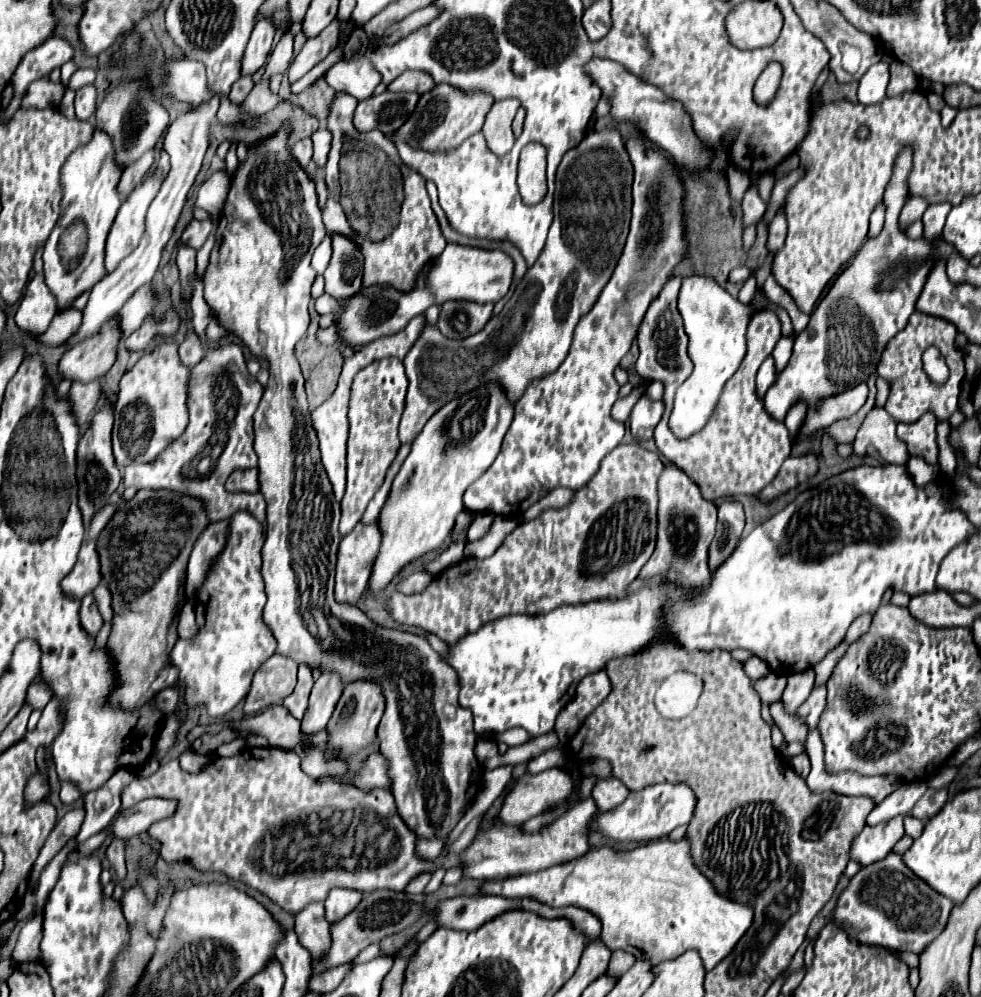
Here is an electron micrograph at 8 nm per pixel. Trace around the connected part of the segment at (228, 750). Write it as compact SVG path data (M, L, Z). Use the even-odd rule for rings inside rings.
M235 738L235 740L229 742L229 744L221 744L215 752L217 752L217 756L233 756L233 754L237 754L243 746L245 746L245 742L243 742L241 738Z

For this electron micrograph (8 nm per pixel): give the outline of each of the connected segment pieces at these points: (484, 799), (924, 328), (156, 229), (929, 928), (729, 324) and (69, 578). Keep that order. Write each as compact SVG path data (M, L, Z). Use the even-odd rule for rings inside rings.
M499 766L499 768L495 768L495 770L485 772L483 788L481 788L481 792L479 792L475 804L471 806L471 810L461 818L461 822L458 822L451 831L445 847L459 838L466 828L467 822L471 822L471 820L477 818L477 816L483 816L483 814L489 810L489 804L495 802L495 798L503 792L505 784L511 780L511 772L513 772L513 766Z
M913 312L905 330L891 338L877 366L877 374L889 382L891 392L889 392L885 410L897 422L915 422L927 410L933 412L937 420L947 420L958 409L959 386L963 380L963 354L961 350L955 348L956 335L957 328L951 322L921 314L921 312ZM927 346L937 346L941 354L945 356L945 362L949 366L949 380L943 386L931 382L923 370L921 354L925 352Z
M213 98L207 106L201 106L199 110L191 110L191 112L179 116L167 128L163 146L165 146L165 152L171 156L171 170L169 170L169 176L165 178L159 194L155 196L155 200L151 202L151 206L147 210L145 234L143 234L139 246L123 260L123 264L119 264L113 274L103 276L103 280L99 280L99 284L95 284L95 288L91 290L91 296L89 296L89 304L83 310L83 324L81 324L79 332L67 342L69 346L75 346L77 342L93 336L103 326L103 322L107 322L115 312L119 312L123 308L123 304L133 296L133 292L137 288L141 288L143 284L153 280L153 276L157 272L157 266L159 266L159 260L161 260L163 246L169 242L169 238L175 230L179 214L181 214L181 210L185 206L185 200L187 200L187 192L191 190L191 186L195 182L195 176L201 168L203 156L205 156L205 150L207 150L207 130L215 120L217 104L219 104L217 98Z
M889 852L887 858L861 868L841 892L833 920L847 930L847 934L863 944L893 948L897 952L921 954L931 940L935 940L949 918L953 904L945 896L929 888L917 878L901 860L899 854Z
M689 276L683 280L679 292L679 312L689 336L687 354L693 360L695 368L675 394L675 406L669 426L675 436L689 438L707 424L719 400L723 384L735 374L745 356L745 332L753 316L753 308L735 300L719 284L715 284L715 280L709 280L707 276Z
M83 542L81 550L79 550L77 564L63 578L61 586L63 586L65 594L75 596L75 598L83 598L85 594L93 592L99 582L101 582L99 554L97 554L97 548L95 548L95 542Z

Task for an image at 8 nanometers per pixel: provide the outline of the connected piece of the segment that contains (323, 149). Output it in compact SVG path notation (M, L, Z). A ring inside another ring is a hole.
M319 128L311 136L311 140L313 140L313 162L317 164L317 168L323 168L331 148L331 132L327 128Z

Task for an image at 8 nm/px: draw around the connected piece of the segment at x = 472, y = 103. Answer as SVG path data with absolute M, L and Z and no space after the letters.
M437 84L433 90L425 92L419 98L419 104L407 124L403 124L395 136L399 136L403 142L411 144L413 148L423 150L449 150L459 146L465 138L479 132L483 128L485 116L491 110L491 104L495 102L493 96L487 96L487 92L461 92L455 86L449 84Z

